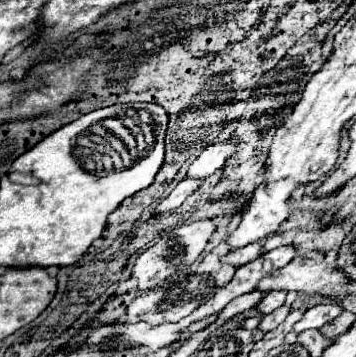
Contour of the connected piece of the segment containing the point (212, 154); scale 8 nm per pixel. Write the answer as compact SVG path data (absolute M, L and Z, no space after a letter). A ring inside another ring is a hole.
M225 141L225 143L217 143L217 145L209 145L207 149L203 149L203 153L189 165L187 169L187 179L199 179L205 181L209 175L213 175L219 167L223 167L223 163L235 153L235 145Z

